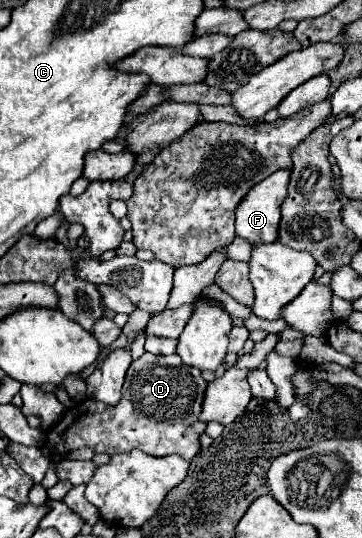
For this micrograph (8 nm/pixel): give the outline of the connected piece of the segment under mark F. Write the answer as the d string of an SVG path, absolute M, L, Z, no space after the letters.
M289 171L273 173L273 177L261 181L249 191L249 197L237 207L237 235L249 241L251 245L275 243L279 221L281 221L281 203L287 197Z

